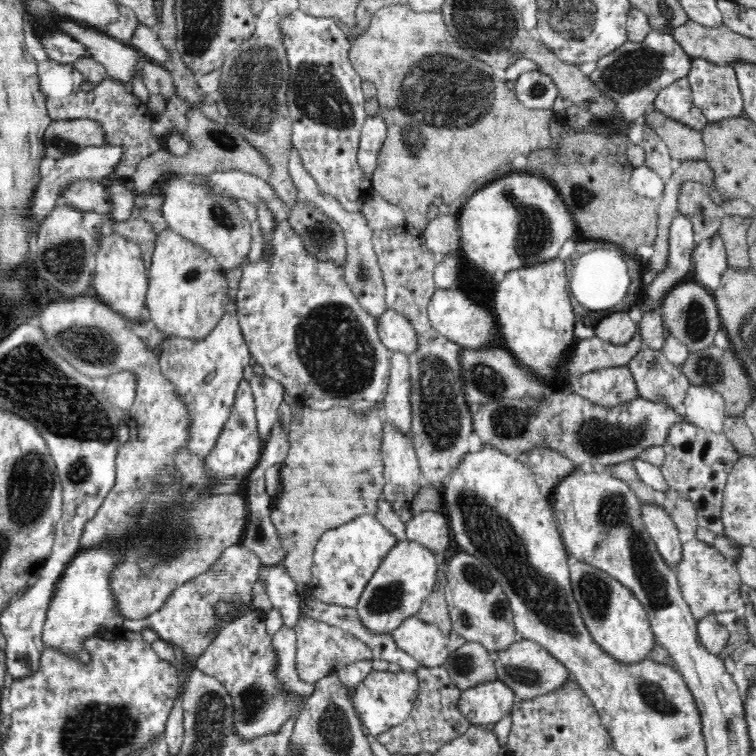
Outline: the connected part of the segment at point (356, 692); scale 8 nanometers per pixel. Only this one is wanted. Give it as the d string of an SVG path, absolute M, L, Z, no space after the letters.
M374 669L367 674L364 680L349 690L360 723L364 730L375 738L405 722L413 709L418 692L419 680L414 673L402 670L388 672Z

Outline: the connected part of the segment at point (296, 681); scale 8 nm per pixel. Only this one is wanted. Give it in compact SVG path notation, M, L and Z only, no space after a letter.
M285 625L272 635L273 649L277 656L275 676L284 689L289 690L295 698L304 700L315 689L315 683L304 682L298 676L296 652L296 628Z

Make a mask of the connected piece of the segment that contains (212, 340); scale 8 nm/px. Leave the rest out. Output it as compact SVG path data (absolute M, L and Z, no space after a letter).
M234 304L227 306L218 326L205 337L190 338L168 335L154 348L164 377L172 383L189 416L187 446L189 454L205 457L215 445L215 440L227 421L233 405L234 394L243 380L242 372L251 354L242 336Z

